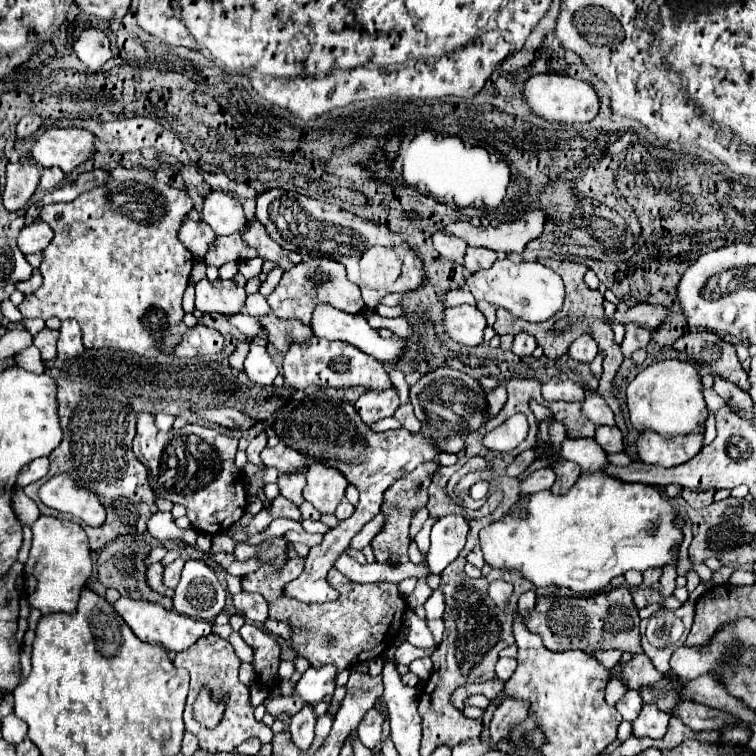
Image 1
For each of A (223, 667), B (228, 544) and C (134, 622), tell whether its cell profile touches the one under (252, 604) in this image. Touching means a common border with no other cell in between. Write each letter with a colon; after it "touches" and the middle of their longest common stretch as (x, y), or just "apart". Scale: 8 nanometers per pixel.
A: apart
B: apart
C: apart

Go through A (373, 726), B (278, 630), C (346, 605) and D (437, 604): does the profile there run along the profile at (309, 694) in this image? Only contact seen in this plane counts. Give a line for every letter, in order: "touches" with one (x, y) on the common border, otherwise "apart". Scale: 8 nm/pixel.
A: apart
B: apart
C: touches (325, 666)
D: apart

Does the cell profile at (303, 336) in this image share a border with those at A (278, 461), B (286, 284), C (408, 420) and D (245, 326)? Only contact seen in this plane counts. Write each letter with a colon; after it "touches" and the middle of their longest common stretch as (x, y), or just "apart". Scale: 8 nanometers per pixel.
A: apart
B: touches (291, 319)
C: apart
D: touches (263, 327)

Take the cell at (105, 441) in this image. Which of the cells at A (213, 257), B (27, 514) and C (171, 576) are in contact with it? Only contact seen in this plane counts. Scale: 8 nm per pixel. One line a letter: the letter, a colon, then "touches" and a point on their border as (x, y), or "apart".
A: apart
B: touches (33, 500)
C: apart

